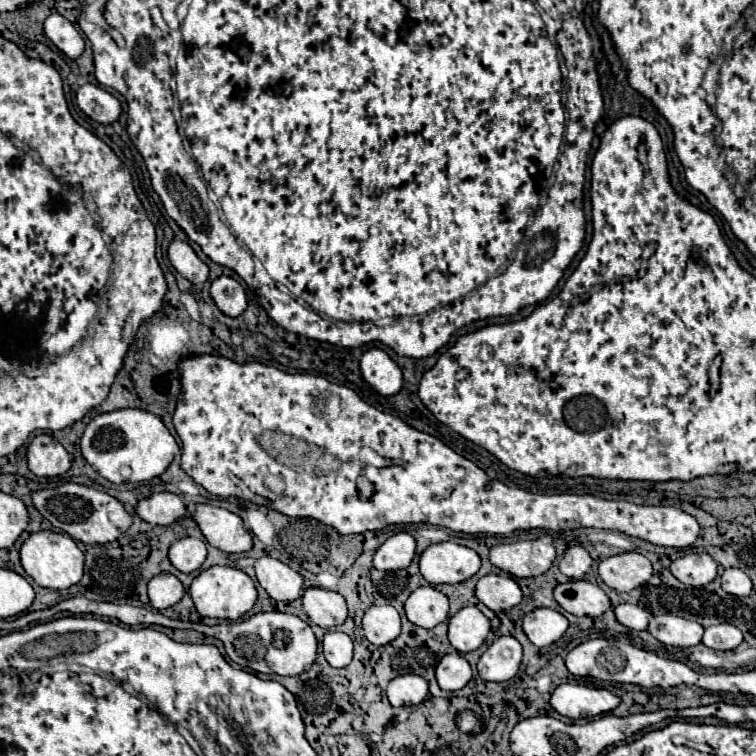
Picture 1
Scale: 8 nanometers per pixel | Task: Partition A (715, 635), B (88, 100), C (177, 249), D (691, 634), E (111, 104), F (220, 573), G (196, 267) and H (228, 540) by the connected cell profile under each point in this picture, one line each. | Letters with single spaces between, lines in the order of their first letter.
A
B E
C G
D
F
H

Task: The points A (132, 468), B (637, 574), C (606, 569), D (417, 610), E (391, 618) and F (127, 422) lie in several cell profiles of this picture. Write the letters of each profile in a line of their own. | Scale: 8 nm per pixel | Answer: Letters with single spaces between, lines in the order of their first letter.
A F
B C
D
E

